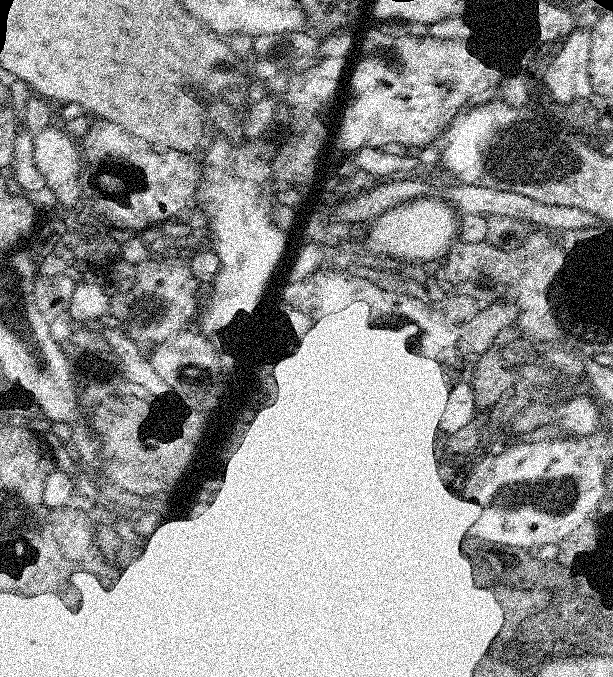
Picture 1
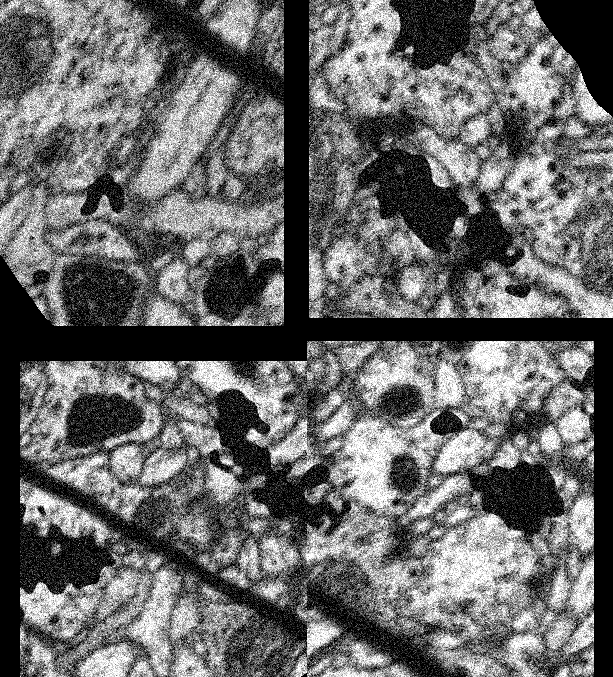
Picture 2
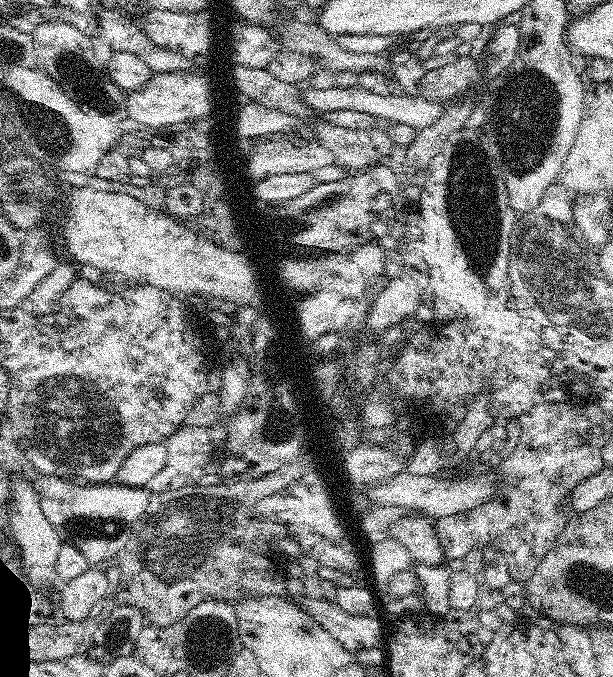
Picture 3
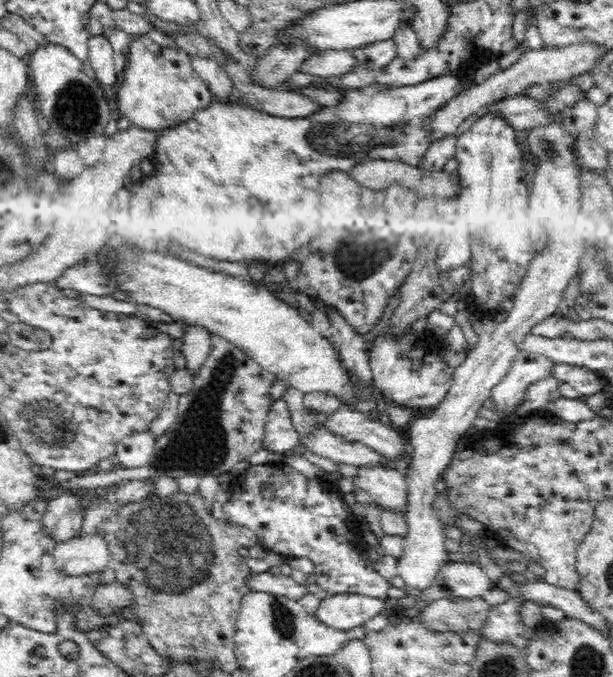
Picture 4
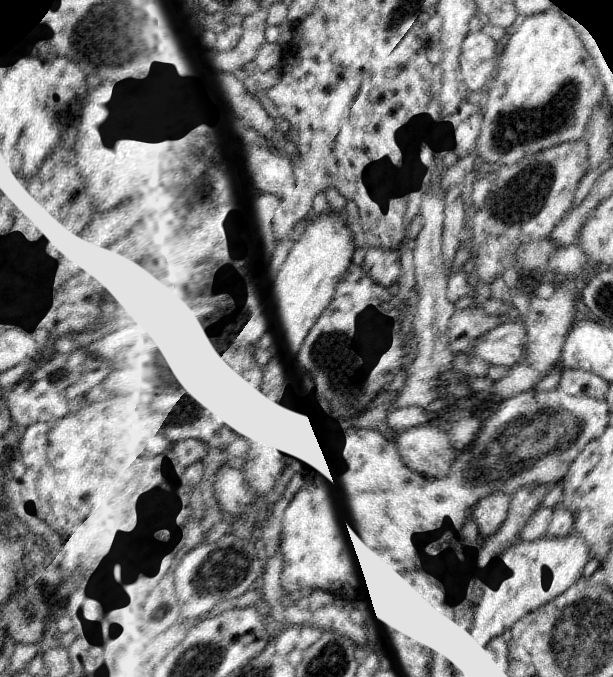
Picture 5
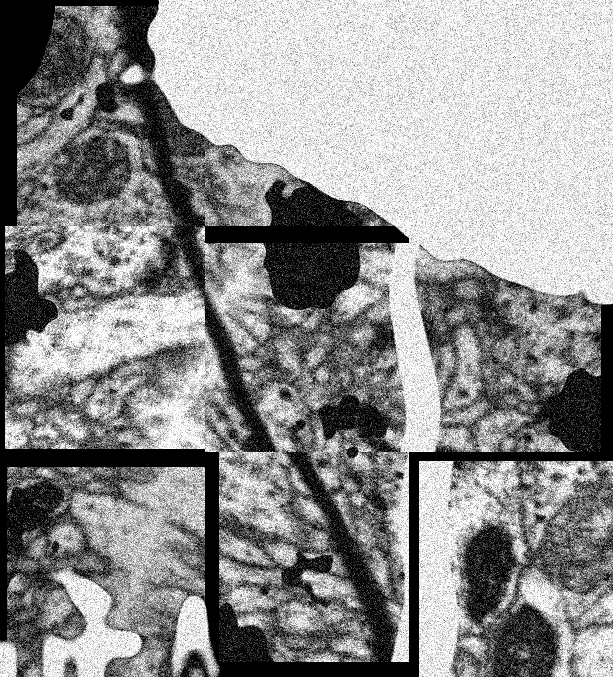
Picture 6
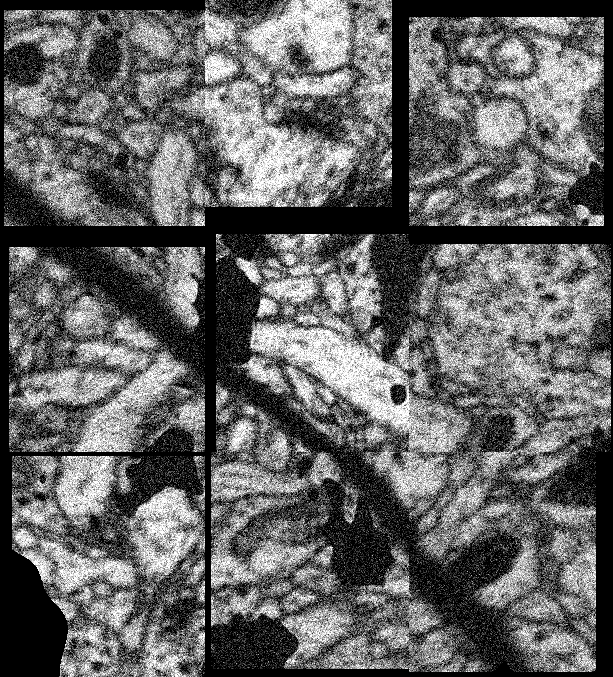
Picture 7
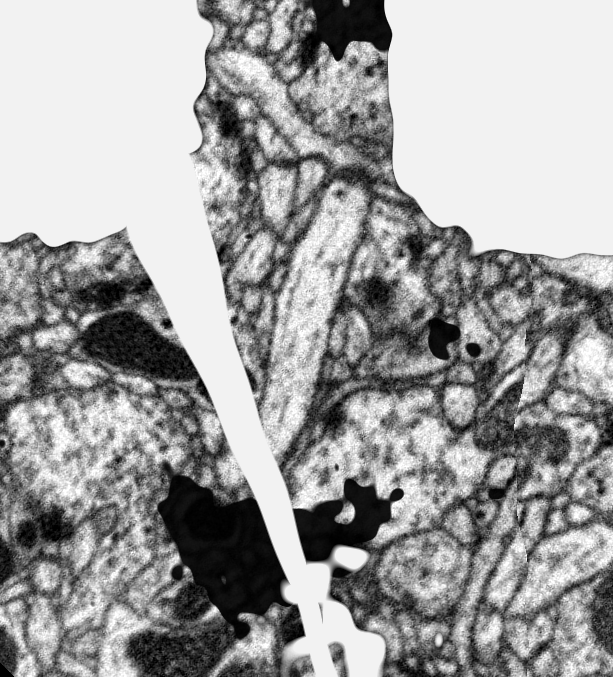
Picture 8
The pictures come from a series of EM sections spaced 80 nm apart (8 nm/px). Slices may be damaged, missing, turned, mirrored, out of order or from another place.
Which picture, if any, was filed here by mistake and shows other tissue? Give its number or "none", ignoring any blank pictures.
1

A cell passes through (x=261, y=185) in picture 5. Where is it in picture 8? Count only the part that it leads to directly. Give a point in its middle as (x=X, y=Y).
(x=272, y=143)

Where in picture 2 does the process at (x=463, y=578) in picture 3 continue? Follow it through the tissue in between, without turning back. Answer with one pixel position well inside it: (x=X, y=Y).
(x=582, y=421)

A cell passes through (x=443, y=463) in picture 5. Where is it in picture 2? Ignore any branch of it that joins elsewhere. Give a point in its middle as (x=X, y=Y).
(x=126, y=461)

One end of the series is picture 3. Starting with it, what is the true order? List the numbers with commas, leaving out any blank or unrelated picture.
3, 6, 2, 4, 7, 8, 5

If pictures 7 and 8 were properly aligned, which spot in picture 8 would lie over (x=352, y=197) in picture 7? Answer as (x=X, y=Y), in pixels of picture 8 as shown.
(x=105, y=302)

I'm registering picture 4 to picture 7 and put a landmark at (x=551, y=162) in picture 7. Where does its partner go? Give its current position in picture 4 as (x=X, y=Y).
(x=43, y=512)

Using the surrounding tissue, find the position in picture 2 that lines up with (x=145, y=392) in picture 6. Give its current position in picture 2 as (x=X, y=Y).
(x=245, y=136)

